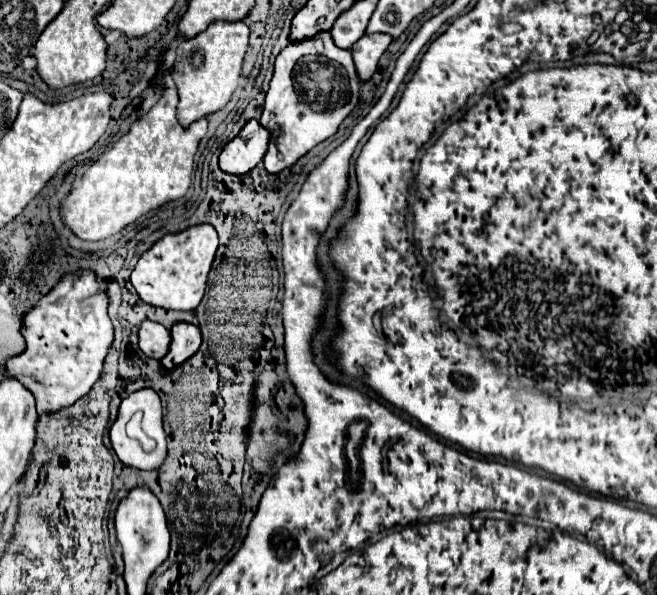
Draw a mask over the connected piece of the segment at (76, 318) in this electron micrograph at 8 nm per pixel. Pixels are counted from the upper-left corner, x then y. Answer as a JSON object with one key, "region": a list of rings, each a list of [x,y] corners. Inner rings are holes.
{"region":[[[78,270],[74,274],[66,274],[64,280],[60,280],[58,286],[26,314],[22,328],[22,336],[26,338],[26,350],[18,358],[10,358],[6,362],[6,376],[26,378],[20,382],[34,394],[38,416],[54,414],[68,408],[70,404],[86,396],[100,378],[104,358],[114,340],[114,328],[106,308],[108,308],[108,294],[100,284],[100,280],[90,270]]]}

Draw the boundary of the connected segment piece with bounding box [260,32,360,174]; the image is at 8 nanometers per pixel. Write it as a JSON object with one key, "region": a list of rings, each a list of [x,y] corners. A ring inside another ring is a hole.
{"region":[[[320,32],[312,40],[302,40],[288,44],[276,58],[274,66],[274,78],[270,82],[270,90],[266,94],[266,104],[264,112],[260,118],[260,124],[270,132],[270,144],[268,152],[262,160],[264,170],[270,174],[278,174],[280,170],[296,164],[306,152],[310,152],[314,146],[336,134],[338,126],[342,120],[352,112],[352,108],[358,104],[358,90],[360,90],[360,80],[352,62],[352,54],[348,50],[338,48],[328,32]],[[290,50],[320,50],[318,56],[324,56],[330,62],[336,62],[344,72],[332,72],[332,90],[330,90],[330,100],[308,100],[296,84],[296,76],[310,74],[310,76],[322,76],[322,72],[290,72]]]}

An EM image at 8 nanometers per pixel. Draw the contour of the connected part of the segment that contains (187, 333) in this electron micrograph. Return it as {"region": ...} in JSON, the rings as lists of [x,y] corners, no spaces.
{"region":[[[174,324],[172,326],[172,344],[168,354],[160,360],[160,364],[164,366],[166,372],[172,372],[176,366],[180,366],[182,362],[186,362],[190,356],[194,356],[200,348],[202,336],[200,330],[194,324]]]}

